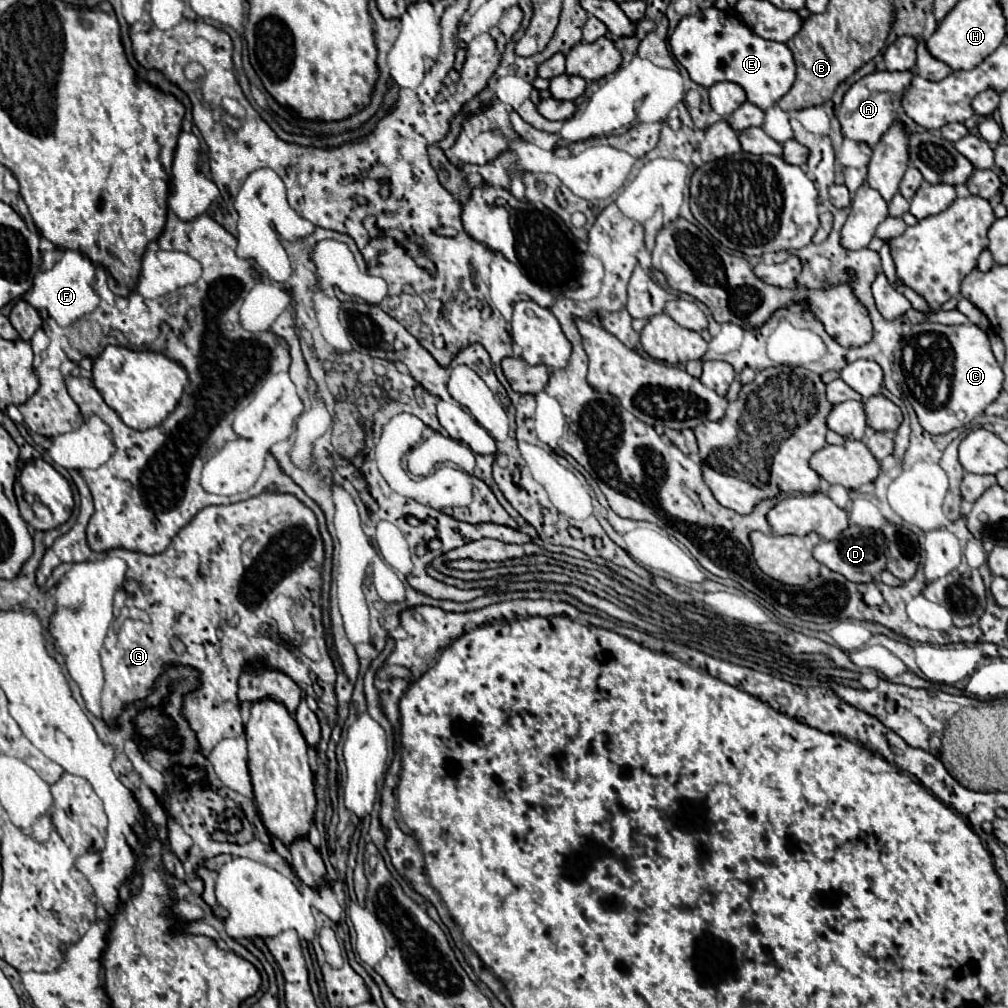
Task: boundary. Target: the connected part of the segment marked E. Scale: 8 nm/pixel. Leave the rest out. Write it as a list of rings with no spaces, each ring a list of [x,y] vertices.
[[[714,6],[682,18],[670,36],[670,48],[696,84],[704,88],[724,80],[740,84],[748,100],[760,110],[776,104],[794,82],[794,58],[786,44],[756,36],[734,14],[726,14]]]

